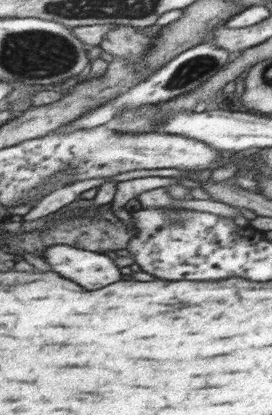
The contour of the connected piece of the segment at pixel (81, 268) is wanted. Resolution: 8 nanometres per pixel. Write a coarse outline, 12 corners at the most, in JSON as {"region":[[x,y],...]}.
{"region":[[53,245],[47,261],[87,289],[125,279],[111,257],[73,245]]}

